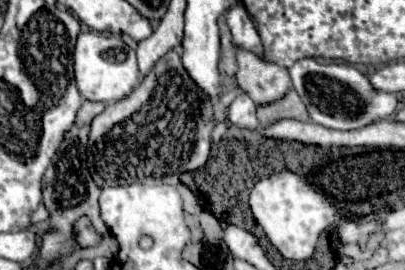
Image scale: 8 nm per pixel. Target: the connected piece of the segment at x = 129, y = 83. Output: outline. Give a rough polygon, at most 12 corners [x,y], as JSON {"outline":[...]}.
{"outline":[[82,32],[74,78],[86,100],[122,100],[140,82],[116,36]]}

